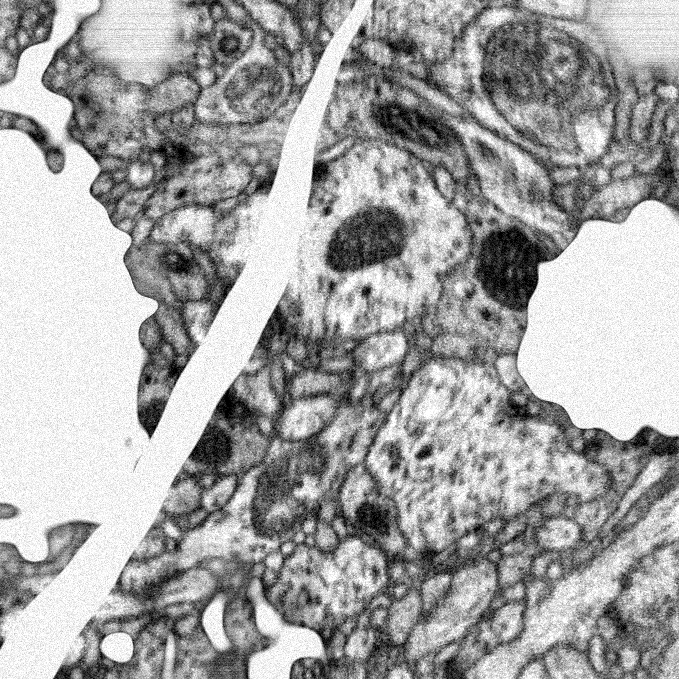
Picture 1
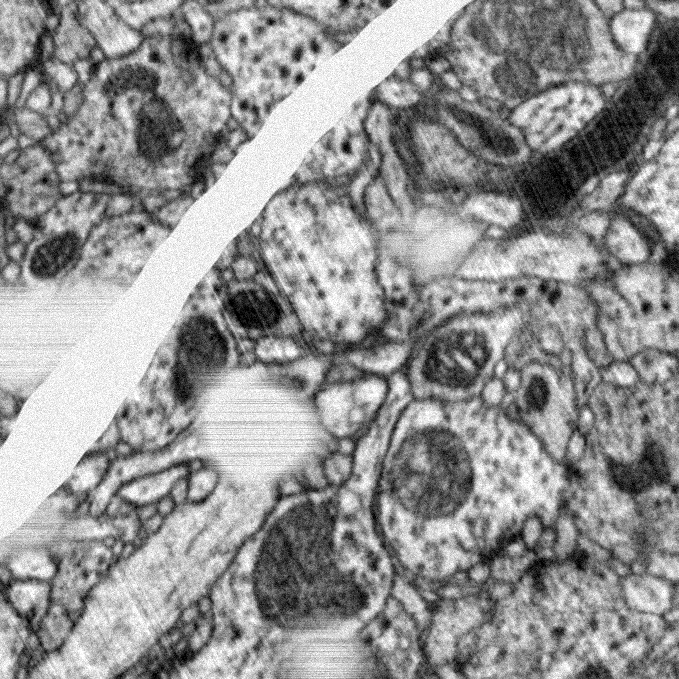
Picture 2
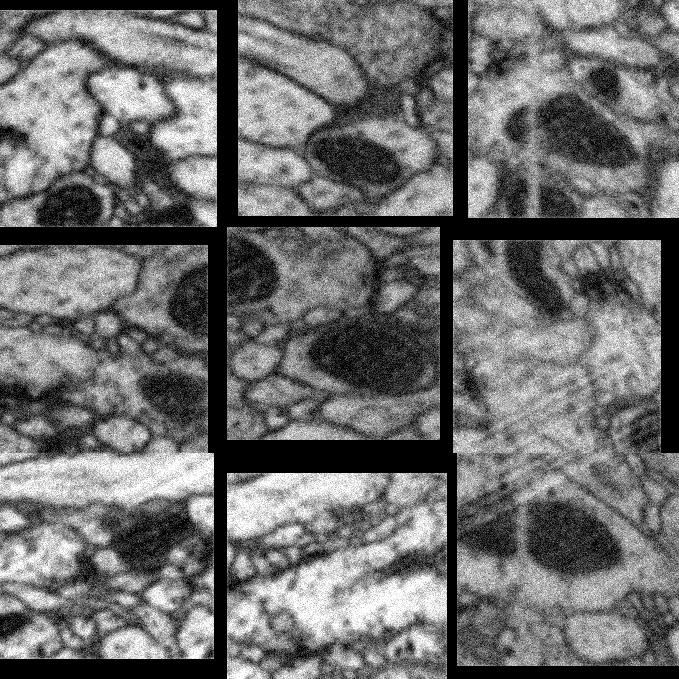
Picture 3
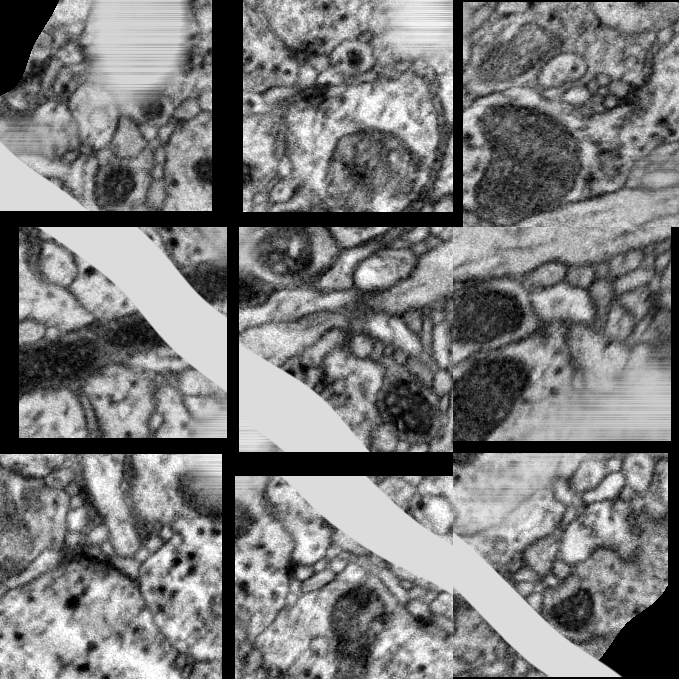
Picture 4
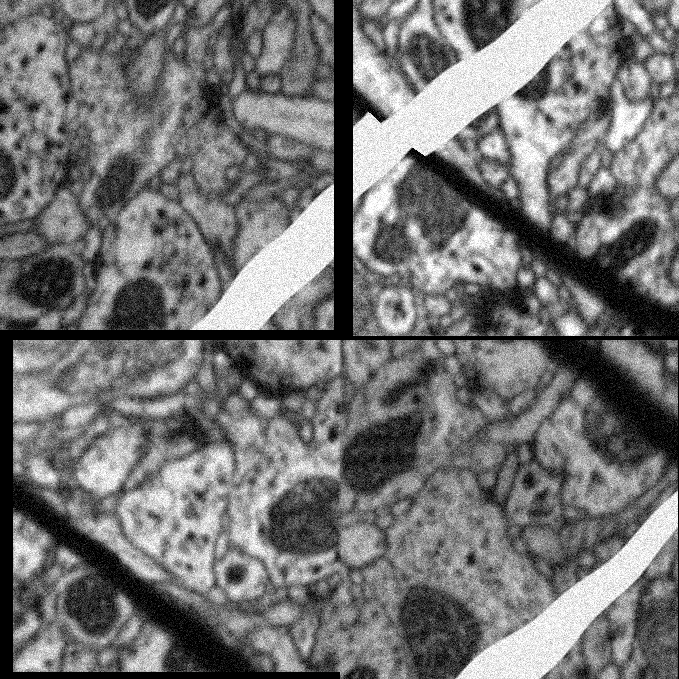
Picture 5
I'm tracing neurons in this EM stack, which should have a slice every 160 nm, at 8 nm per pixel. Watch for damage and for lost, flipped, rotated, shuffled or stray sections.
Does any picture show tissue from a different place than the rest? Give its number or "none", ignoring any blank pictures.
3

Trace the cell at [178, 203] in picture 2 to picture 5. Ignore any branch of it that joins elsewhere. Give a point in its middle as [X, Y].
[60, 220]

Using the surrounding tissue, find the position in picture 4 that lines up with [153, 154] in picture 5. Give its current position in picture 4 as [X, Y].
[376, 624]

